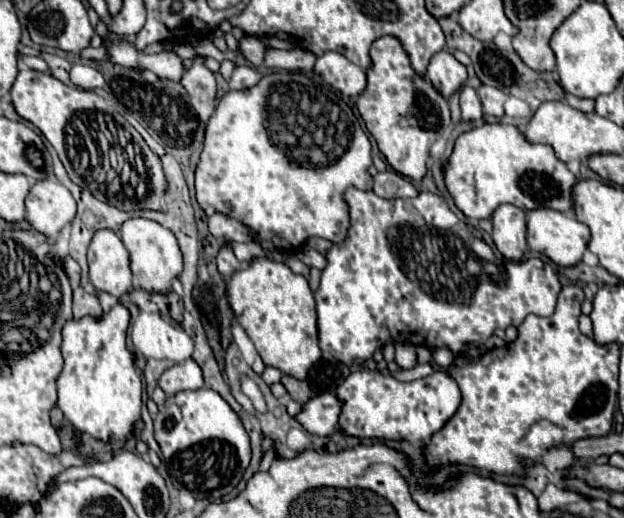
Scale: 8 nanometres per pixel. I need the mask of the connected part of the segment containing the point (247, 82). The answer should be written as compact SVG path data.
M238 66L232 74L232 78L228 80L230 90L246 90L250 86L254 86L262 76L256 74L250 66Z

